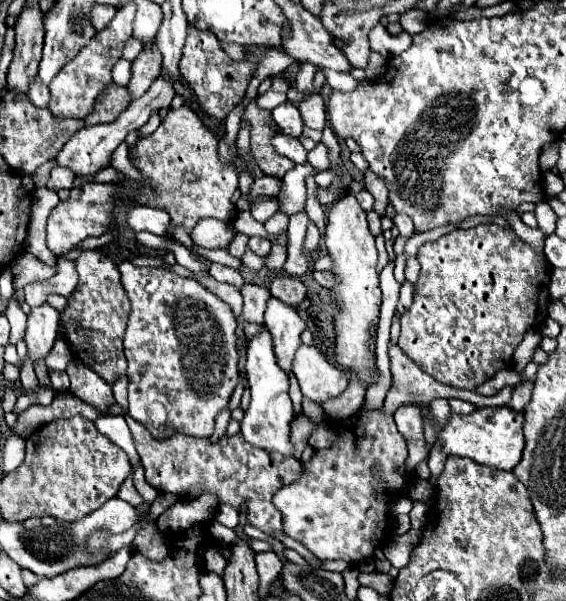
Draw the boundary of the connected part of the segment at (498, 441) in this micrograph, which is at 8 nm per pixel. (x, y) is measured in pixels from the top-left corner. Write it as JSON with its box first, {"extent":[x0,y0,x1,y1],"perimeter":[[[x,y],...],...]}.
{"extent":[417,404,525,470],"perimeter":[[[421,404],[417,406],[421,410],[421,418],[433,428],[435,444],[439,444],[447,456],[467,456],[475,462],[481,462],[499,470],[513,470],[517,460],[521,460],[521,450],[525,446],[523,414],[513,412],[511,408],[505,408],[505,406],[489,406],[489,408],[479,408],[467,416],[451,412],[445,424],[437,424],[437,420],[433,420],[429,406],[421,406]]]}

